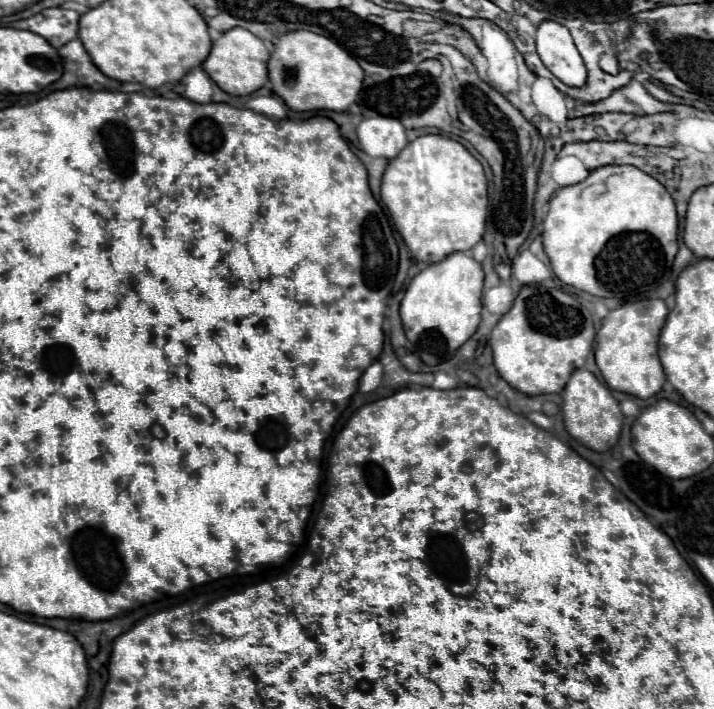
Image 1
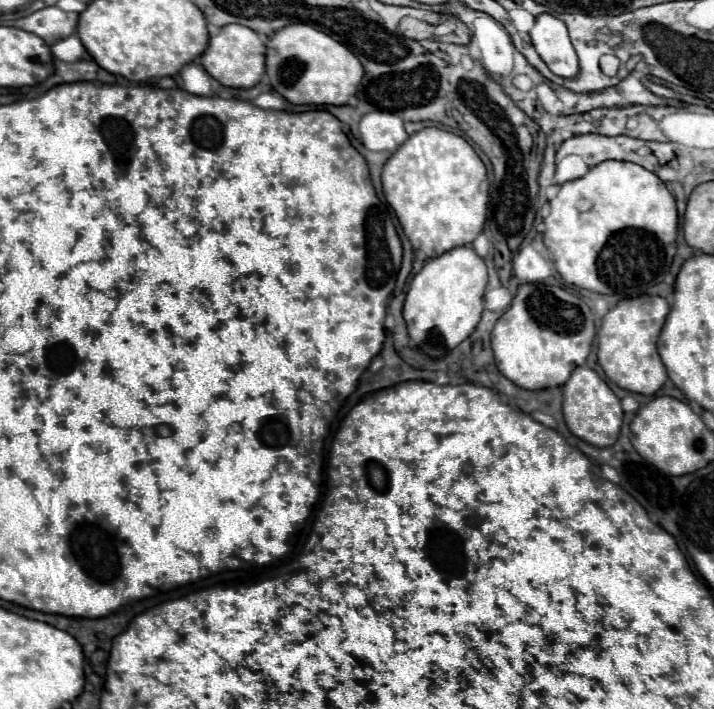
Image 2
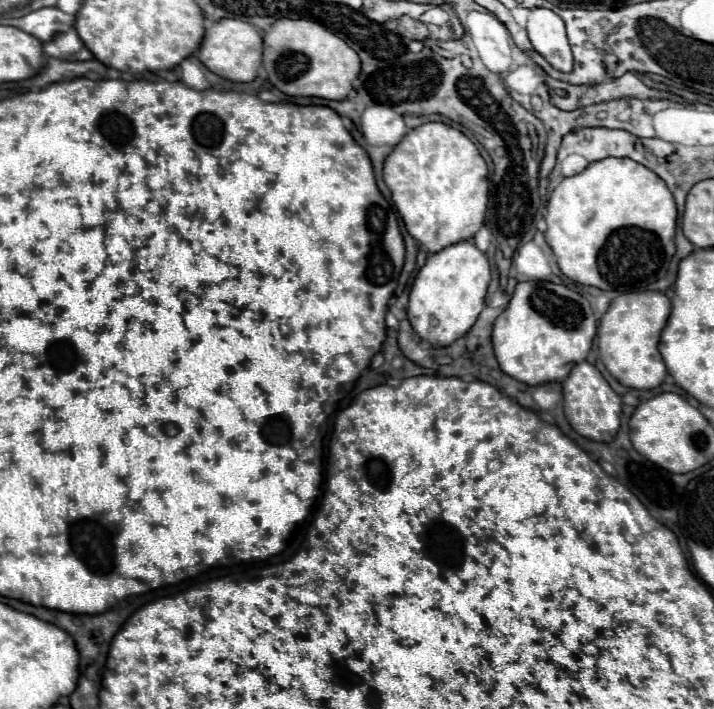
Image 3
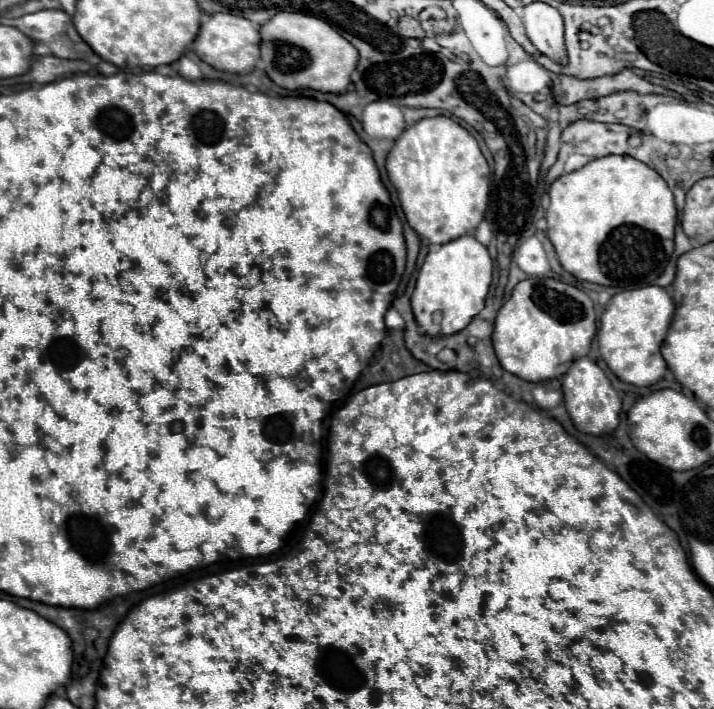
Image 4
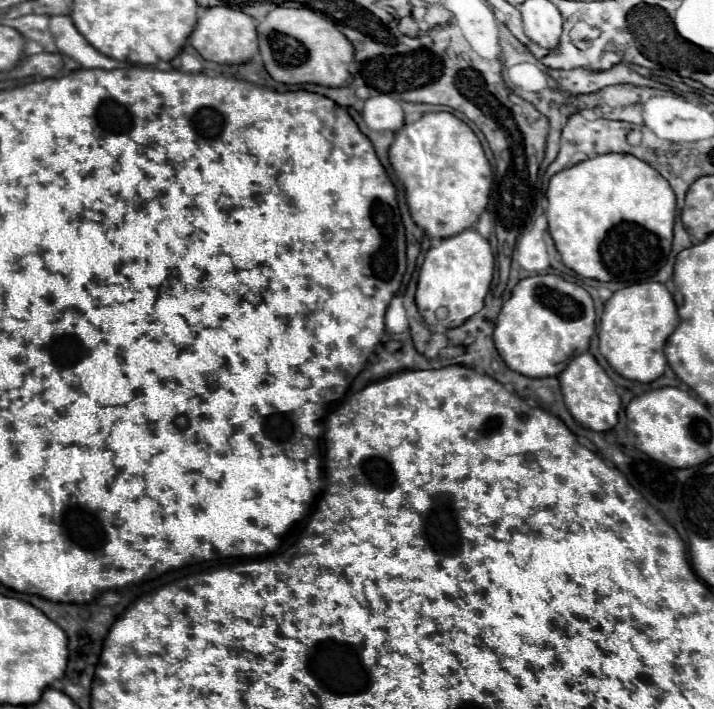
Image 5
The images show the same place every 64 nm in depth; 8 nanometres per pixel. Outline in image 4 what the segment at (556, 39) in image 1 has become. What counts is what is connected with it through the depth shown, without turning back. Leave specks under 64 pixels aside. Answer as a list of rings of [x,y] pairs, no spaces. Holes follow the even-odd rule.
[[[544,2],[526,4],[524,26],[526,26],[526,36],[542,54],[558,62],[566,62],[564,22],[554,6]]]

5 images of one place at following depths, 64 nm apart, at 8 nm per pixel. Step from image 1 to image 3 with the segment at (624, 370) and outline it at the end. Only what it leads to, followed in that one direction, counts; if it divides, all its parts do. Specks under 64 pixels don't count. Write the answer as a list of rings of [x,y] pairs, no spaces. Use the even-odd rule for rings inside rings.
[[[658,290],[626,292],[612,300],[610,310],[600,320],[598,344],[604,366],[620,384],[636,390],[652,390],[662,384],[666,364],[658,352],[658,342],[668,322],[670,308],[668,296]]]

